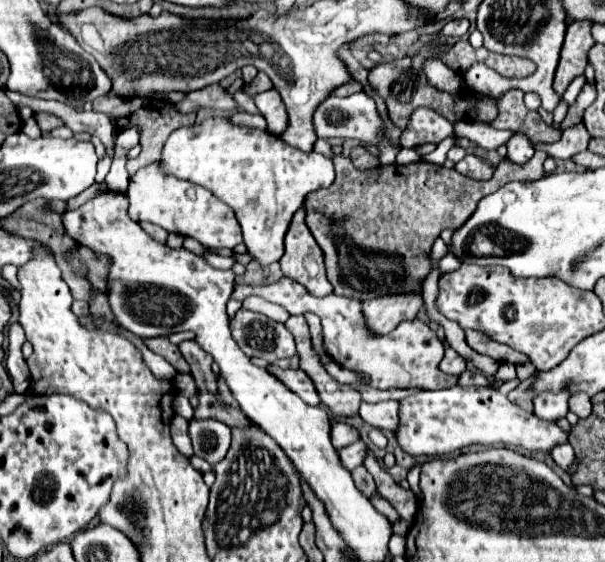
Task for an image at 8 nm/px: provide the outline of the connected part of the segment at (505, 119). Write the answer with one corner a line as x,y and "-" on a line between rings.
507,91
497,97
499,115
491,121
495,129
521,131
529,137
531,143
553,143
561,139
561,131
551,131
537,111
529,111
523,103
523,93

